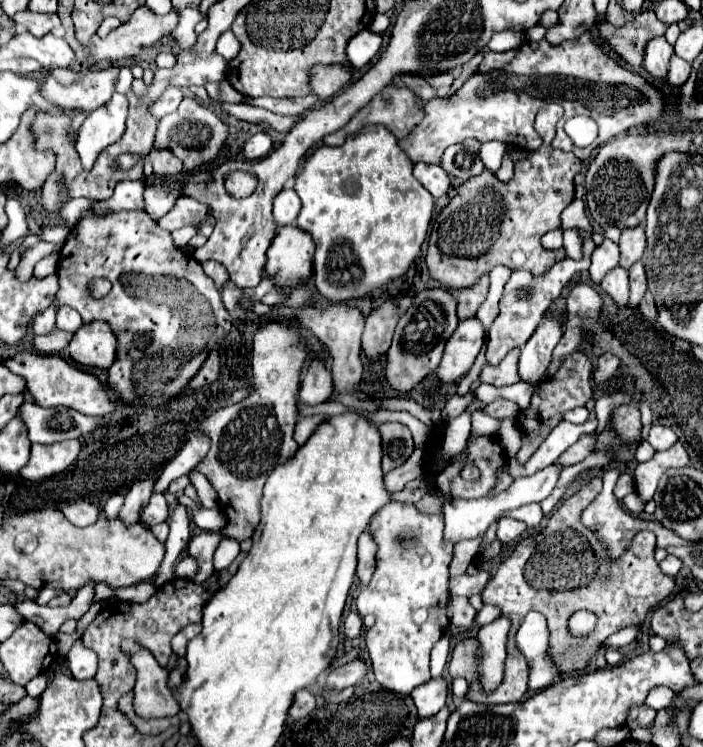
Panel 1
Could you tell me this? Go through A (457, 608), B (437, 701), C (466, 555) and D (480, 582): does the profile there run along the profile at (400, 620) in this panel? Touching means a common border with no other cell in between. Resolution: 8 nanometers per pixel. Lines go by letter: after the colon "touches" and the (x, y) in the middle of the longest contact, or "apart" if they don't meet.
A: touches (446, 612)
B: touches (419, 685)
C: touches (450, 561)
D: touches (448, 587)

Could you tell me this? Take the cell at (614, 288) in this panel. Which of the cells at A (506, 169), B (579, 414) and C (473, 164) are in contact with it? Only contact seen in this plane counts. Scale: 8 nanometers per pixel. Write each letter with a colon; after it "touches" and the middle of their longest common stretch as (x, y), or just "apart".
A: apart
B: apart
C: apart

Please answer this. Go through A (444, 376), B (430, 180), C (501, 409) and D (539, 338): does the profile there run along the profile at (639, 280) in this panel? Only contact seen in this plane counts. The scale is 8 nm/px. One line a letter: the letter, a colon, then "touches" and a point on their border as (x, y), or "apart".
A: apart
B: apart
C: apart
D: apart

